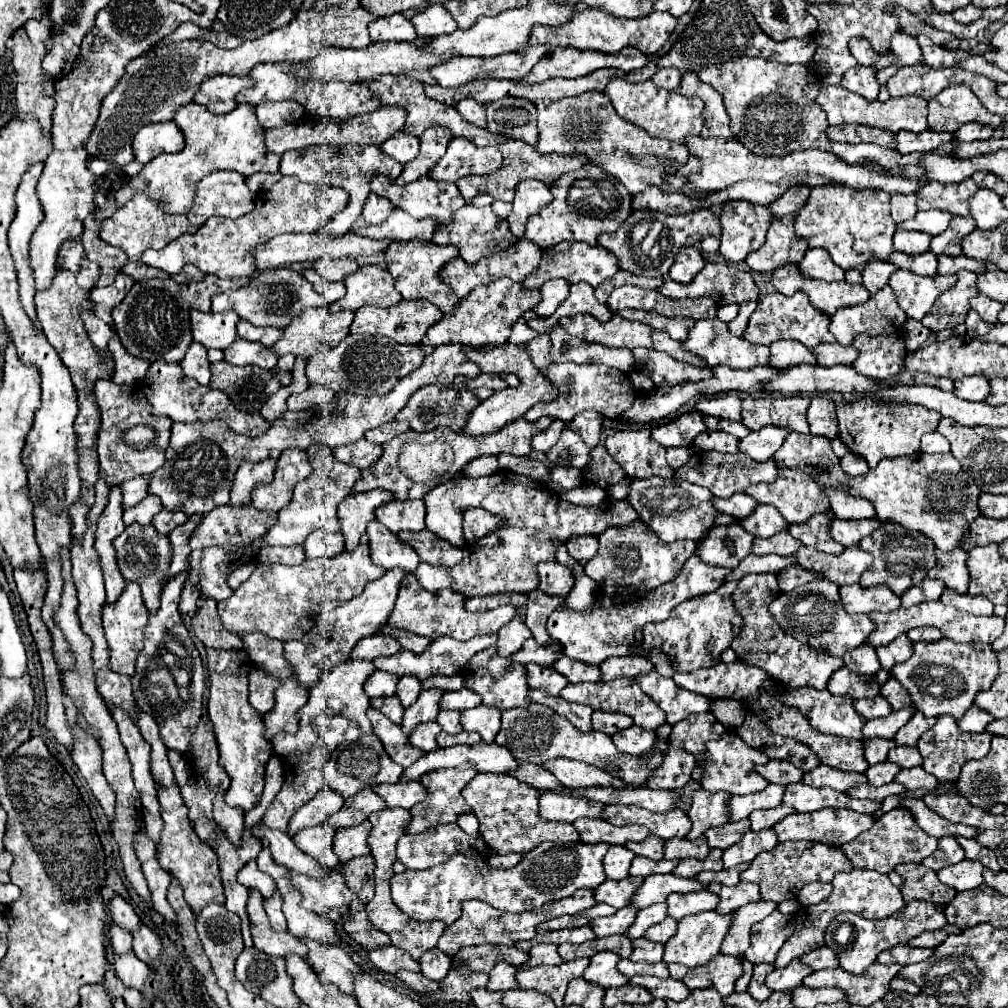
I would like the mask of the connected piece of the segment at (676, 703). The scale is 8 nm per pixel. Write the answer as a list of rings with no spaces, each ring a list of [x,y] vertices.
[[[656,670],[654,674],[638,676],[636,684],[666,712],[668,724],[676,724],[690,714],[710,710],[710,700],[706,696],[682,690],[672,678],[662,678]]]

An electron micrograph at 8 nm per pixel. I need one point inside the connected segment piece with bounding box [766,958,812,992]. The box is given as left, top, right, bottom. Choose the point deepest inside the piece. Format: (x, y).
(791, 976)

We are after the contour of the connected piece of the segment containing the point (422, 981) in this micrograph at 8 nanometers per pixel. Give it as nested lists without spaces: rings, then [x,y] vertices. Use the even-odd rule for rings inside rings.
[[[398,970],[396,976],[398,976],[402,982],[406,982],[412,990],[422,992],[422,994],[424,994],[424,992],[434,992],[434,990],[440,988],[438,982],[432,982],[432,980],[428,980],[426,976],[414,974],[414,972],[408,972],[408,970]]]

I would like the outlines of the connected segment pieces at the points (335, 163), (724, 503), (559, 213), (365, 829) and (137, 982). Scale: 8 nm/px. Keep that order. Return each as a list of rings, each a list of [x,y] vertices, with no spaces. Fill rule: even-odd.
[[[308,146],[302,150],[288,150],[282,154],[280,160],[280,174],[284,176],[296,176],[302,182],[324,180],[324,184],[340,186],[346,192],[350,192],[350,204],[346,206],[346,210],[342,210],[336,218],[332,218],[328,226],[322,226],[322,232],[334,238],[336,234],[346,234],[362,214],[362,206],[370,194],[368,182],[374,176],[374,172],[386,172],[386,170],[390,178],[398,178],[404,166],[398,164],[388,154],[384,154],[378,146]]]
[[[734,494],[734,498],[712,498],[712,506],[722,514],[730,514],[736,520],[742,520],[752,514],[756,502],[748,494]]]
[[[584,166],[582,170],[574,170],[558,178],[550,192],[554,200],[544,206],[538,214],[528,218],[526,238],[540,248],[550,248],[562,240],[568,242],[586,242],[590,246],[596,244],[598,234],[614,232],[622,222],[630,216],[632,194],[626,190],[622,182],[618,182],[612,174],[604,172],[598,166]]]
[[[364,820],[360,826],[348,826],[348,828],[340,828],[336,832],[334,850],[340,858],[340,862],[348,862],[348,858],[370,854],[370,846],[368,846],[370,828],[372,828],[370,822]]]
[[[134,952],[114,954],[114,970],[118,978],[124,982],[124,986],[130,986],[136,990],[144,988],[144,980],[150,974],[148,966],[142,960],[138,960]]]

